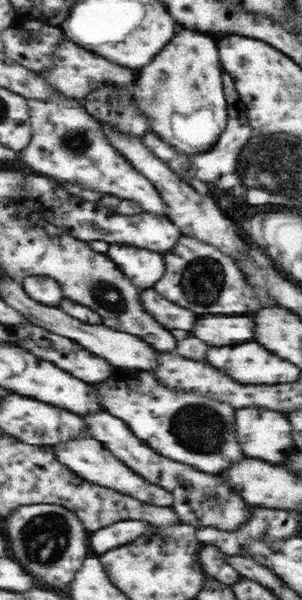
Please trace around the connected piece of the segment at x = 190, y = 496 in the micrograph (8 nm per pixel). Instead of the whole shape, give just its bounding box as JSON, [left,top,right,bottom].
[82,412,257,531]

